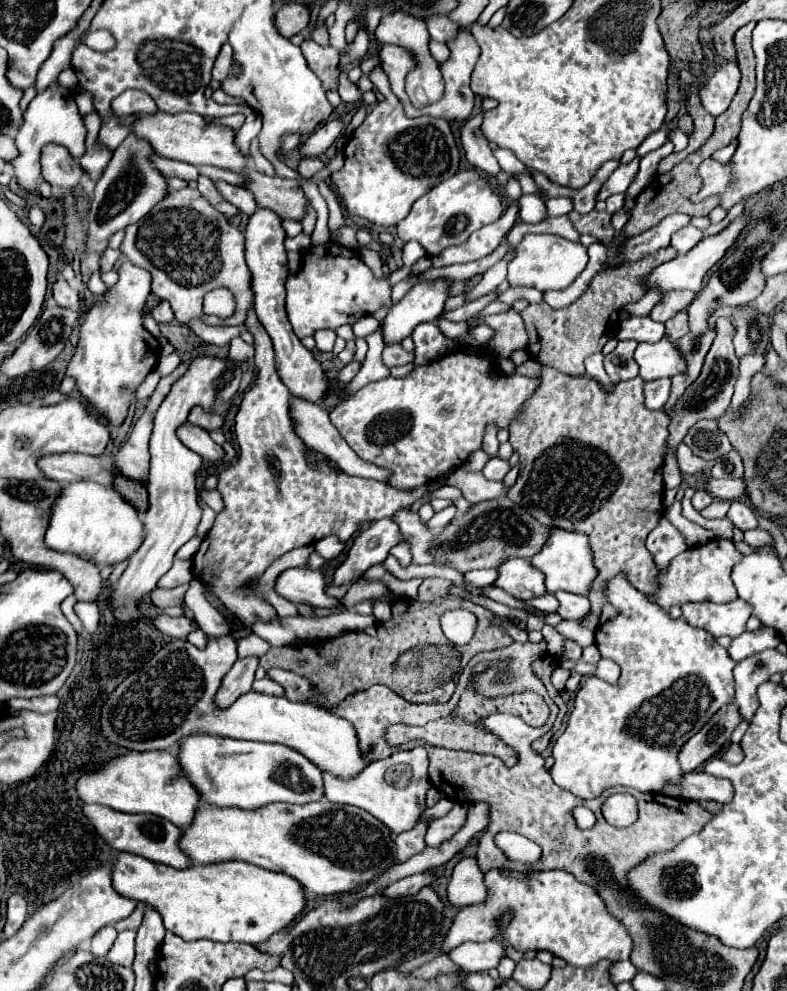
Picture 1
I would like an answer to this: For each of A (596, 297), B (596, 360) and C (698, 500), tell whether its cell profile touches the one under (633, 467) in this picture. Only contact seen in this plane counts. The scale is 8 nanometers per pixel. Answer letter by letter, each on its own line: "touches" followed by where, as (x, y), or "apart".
A: touches (563, 372)
B: touches (600, 383)
C: apart

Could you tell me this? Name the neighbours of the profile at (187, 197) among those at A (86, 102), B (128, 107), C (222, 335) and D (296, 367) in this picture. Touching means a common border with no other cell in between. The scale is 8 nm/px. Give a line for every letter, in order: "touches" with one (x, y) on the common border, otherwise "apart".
A: apart
B: apart
C: touches (213, 325)
D: touches (248, 270)

